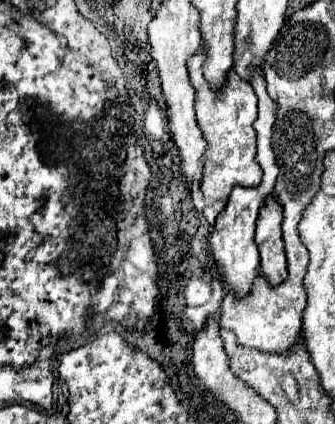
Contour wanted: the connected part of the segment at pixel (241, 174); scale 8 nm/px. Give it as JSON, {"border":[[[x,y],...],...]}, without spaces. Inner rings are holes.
{"border":[[[200,48],[196,54],[188,58],[188,72],[192,78],[192,84],[196,88],[196,118],[198,126],[202,130],[202,136],[206,140],[206,152],[204,152],[204,178],[202,178],[202,192],[206,206],[204,216],[208,224],[214,225],[217,216],[224,210],[228,202],[232,188],[236,184],[240,186],[258,186],[260,184],[260,166],[256,166],[256,132],[254,132],[254,120],[258,114],[256,108],[256,92],[250,86],[248,80],[242,80],[234,74],[234,68],[228,72],[228,78],[220,90],[214,90],[204,74],[202,64],[204,60],[204,48]]]}

